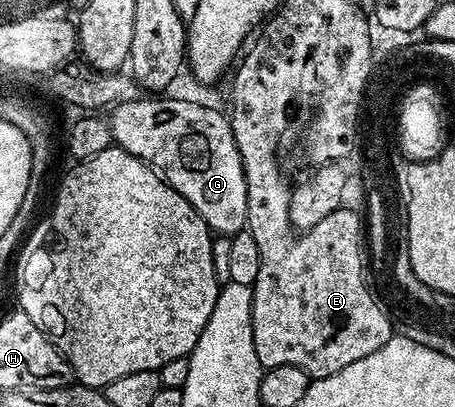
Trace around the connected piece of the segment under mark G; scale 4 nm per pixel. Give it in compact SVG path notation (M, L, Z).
M138 98L114 104L108 113L113 144L163 174L214 233L233 237L246 227L247 178L228 115L197 100Z

